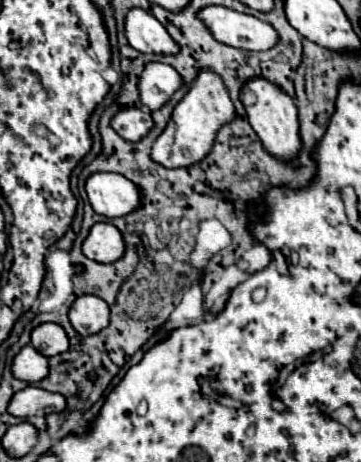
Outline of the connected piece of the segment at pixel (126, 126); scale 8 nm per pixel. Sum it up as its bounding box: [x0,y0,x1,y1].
[111,107,153,141]

